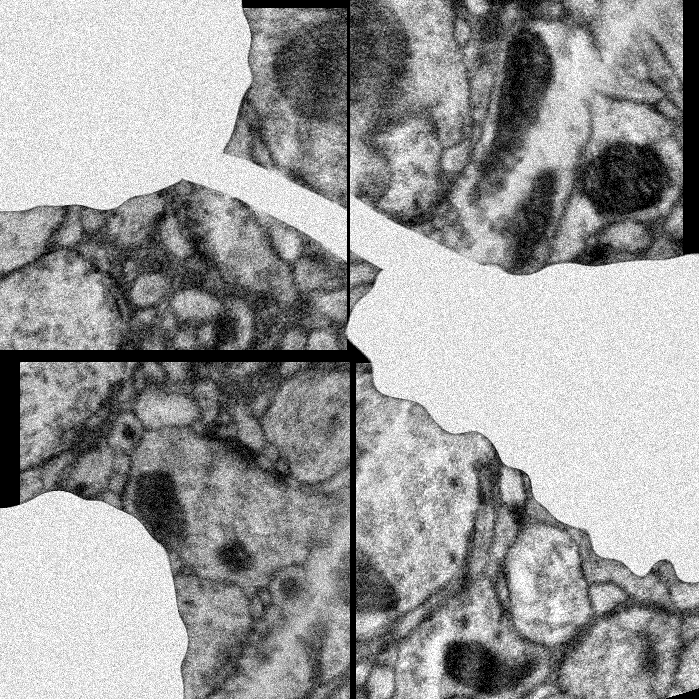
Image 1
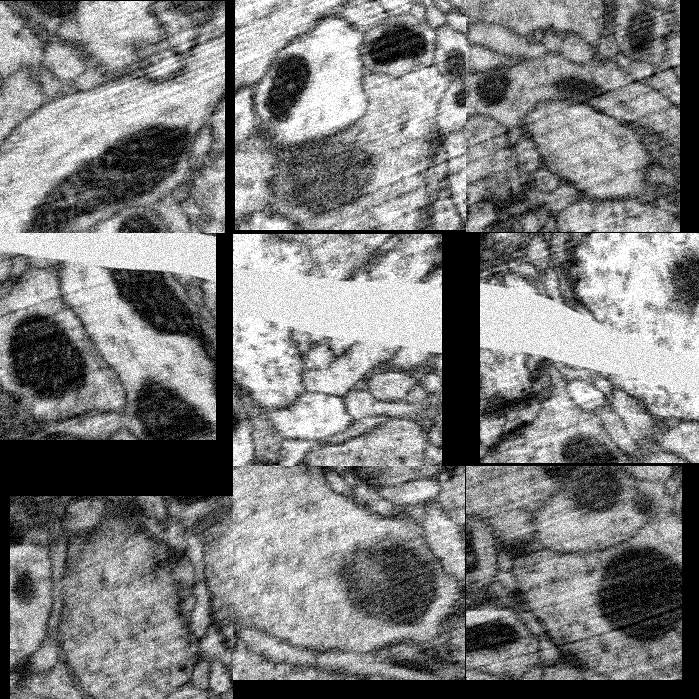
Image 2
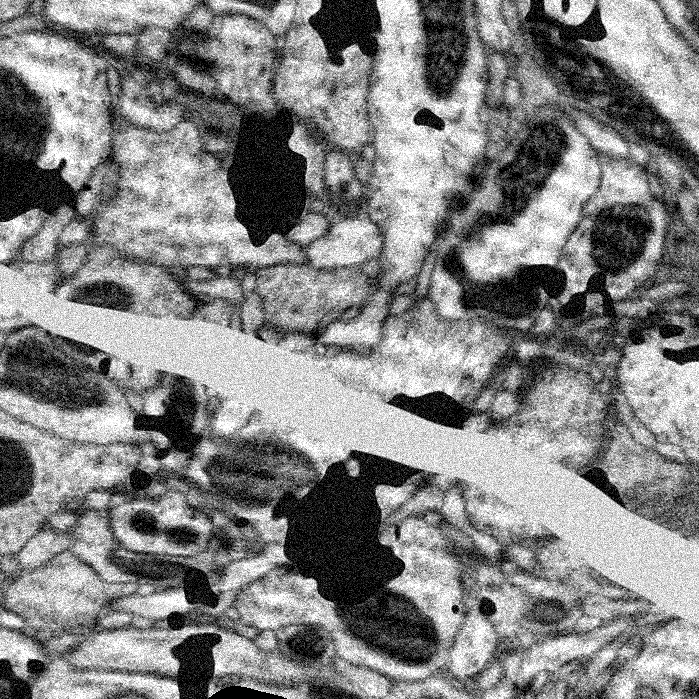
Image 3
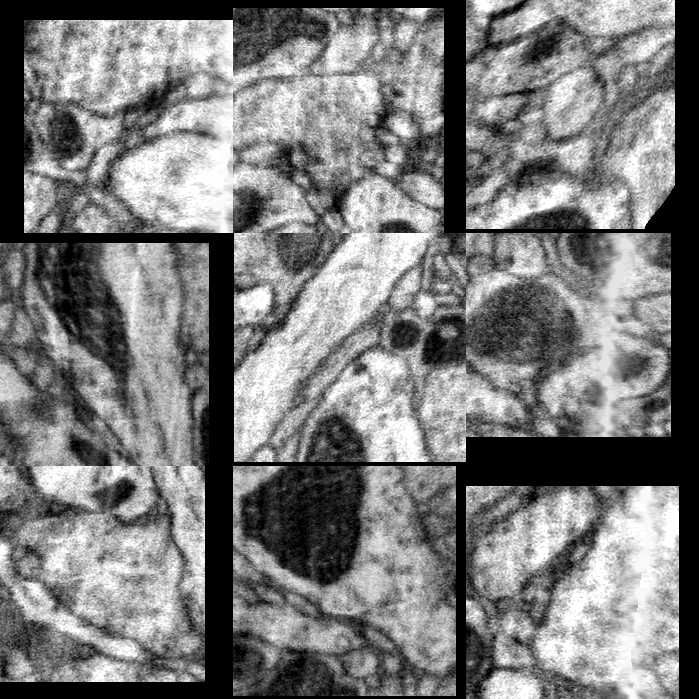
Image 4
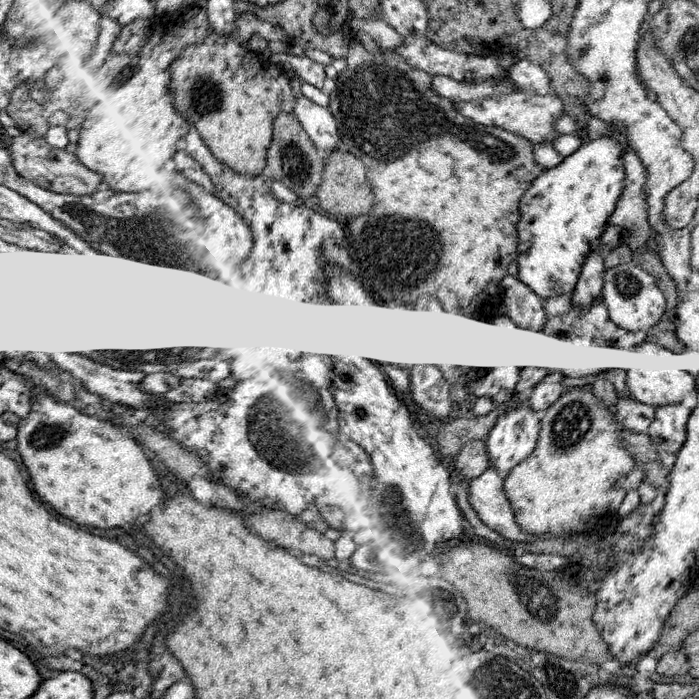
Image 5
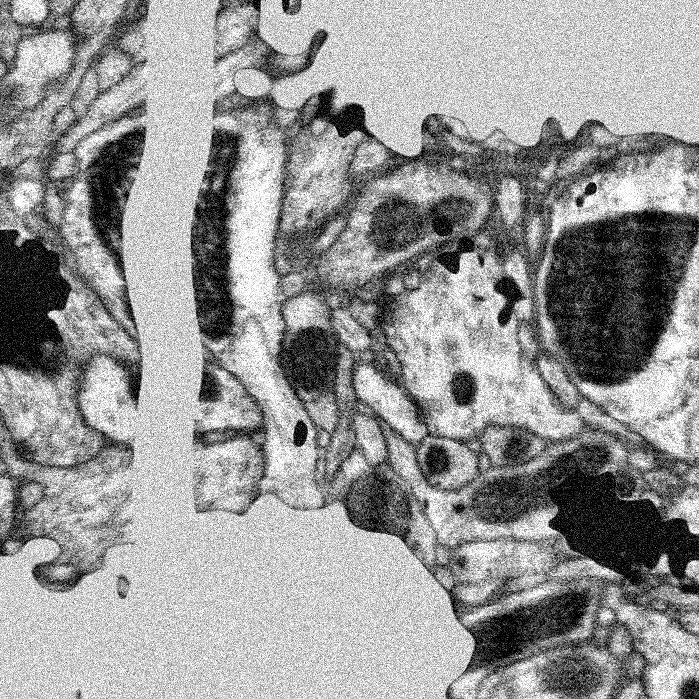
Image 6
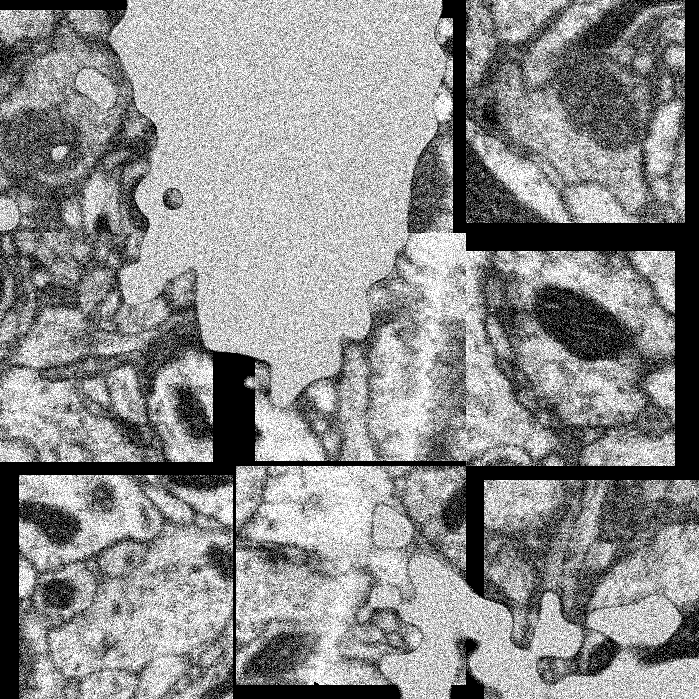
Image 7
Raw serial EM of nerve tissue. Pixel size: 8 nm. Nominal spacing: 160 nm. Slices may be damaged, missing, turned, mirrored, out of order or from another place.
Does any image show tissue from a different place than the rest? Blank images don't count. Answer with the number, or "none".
5

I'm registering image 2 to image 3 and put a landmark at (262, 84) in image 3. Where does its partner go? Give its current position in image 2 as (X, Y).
(450, 189)

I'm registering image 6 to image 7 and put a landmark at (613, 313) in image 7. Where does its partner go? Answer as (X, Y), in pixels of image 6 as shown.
(71, 326)

